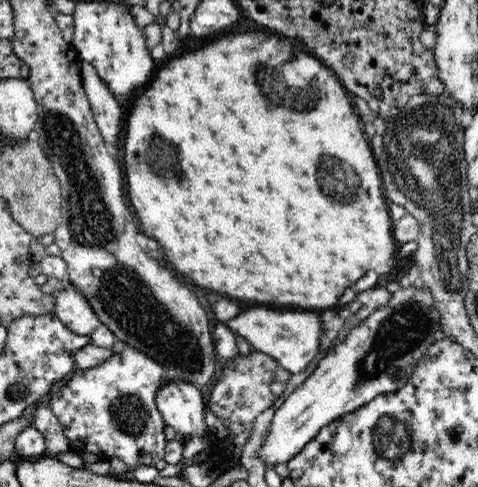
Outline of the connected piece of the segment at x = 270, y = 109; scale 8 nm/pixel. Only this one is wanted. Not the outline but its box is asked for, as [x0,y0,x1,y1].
[116,31,400,311]

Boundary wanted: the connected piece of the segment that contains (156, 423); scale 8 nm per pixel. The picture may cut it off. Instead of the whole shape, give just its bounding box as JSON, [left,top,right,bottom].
[49,348,173,470]

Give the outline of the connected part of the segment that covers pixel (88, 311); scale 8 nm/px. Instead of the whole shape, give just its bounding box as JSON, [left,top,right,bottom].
[52,280,101,335]

